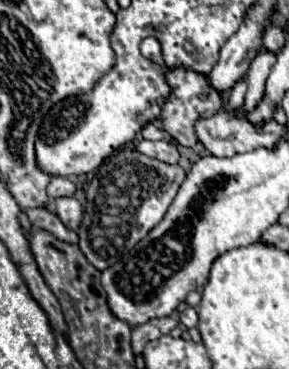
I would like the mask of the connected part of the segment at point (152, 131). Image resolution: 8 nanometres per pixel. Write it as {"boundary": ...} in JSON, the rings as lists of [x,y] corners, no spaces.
{"boundary":[[[150,122],[150,124],[144,124],[144,128],[142,128],[142,138],[146,138],[146,140],[162,140],[164,138],[164,132],[154,124],[154,122]]]}

